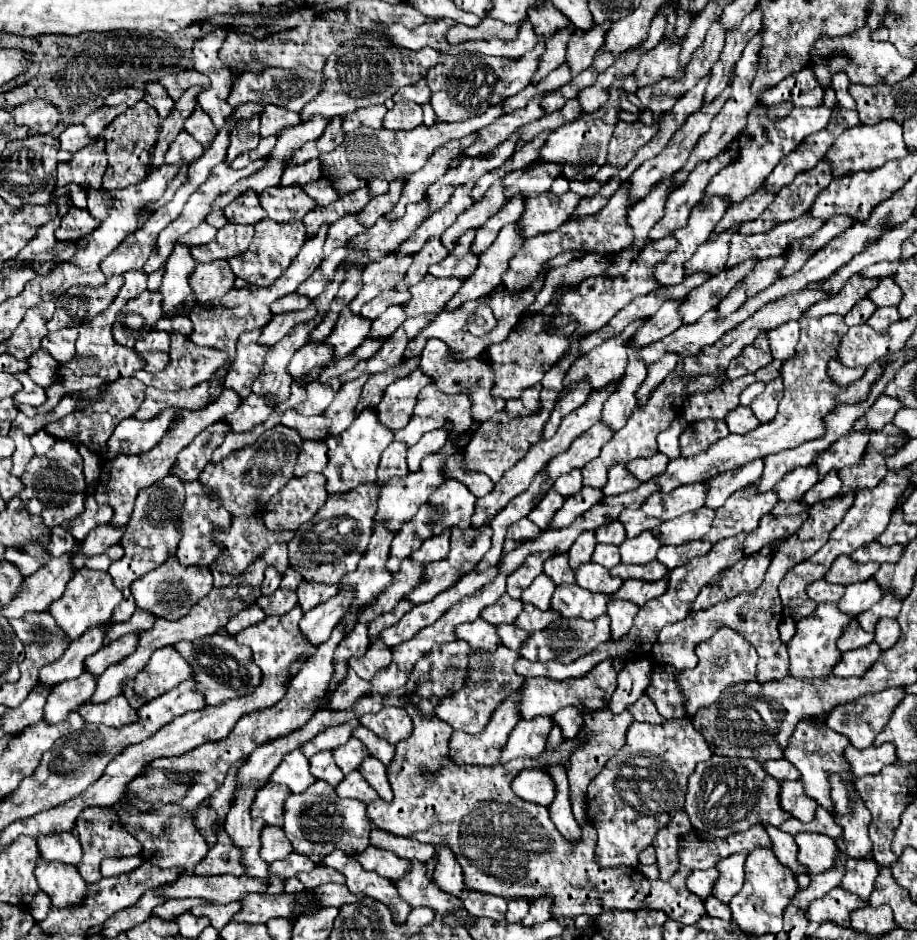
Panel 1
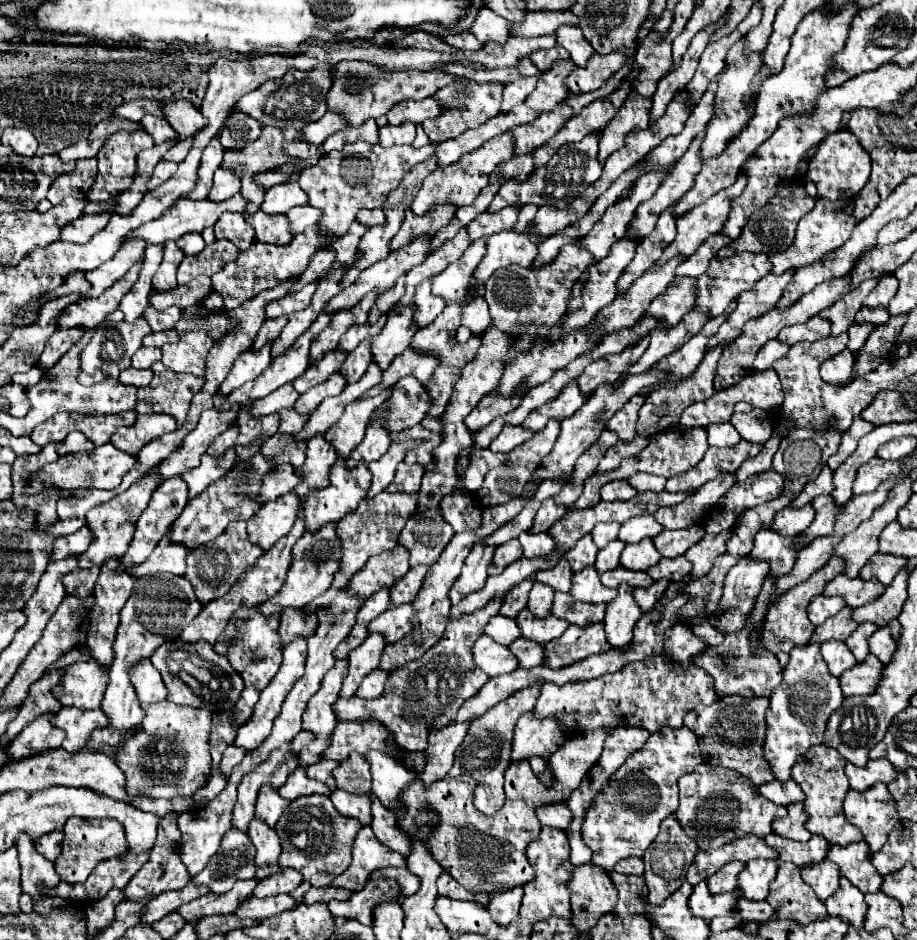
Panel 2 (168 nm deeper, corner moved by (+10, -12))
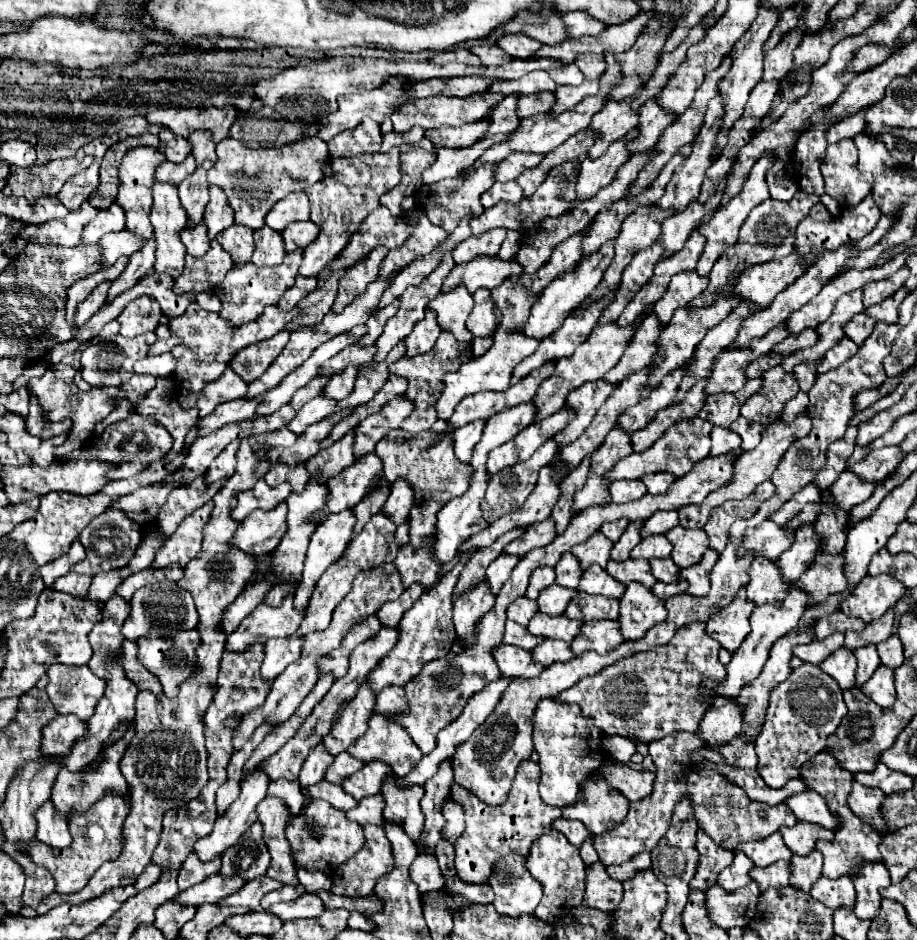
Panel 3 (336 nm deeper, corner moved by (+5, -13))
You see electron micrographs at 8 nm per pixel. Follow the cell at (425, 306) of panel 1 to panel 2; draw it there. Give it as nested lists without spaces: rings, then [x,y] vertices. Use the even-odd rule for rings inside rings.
[[[415,305],[399,307],[399,311],[389,315],[381,333],[371,339],[371,343],[373,343],[373,361],[383,371],[391,365],[395,355],[401,355],[409,347],[415,331],[417,331],[417,325],[413,323],[415,311],[417,311]]]

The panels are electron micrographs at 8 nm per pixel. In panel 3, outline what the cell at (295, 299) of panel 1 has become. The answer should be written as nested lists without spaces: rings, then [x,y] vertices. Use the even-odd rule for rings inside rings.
[[[278,332],[272,336],[272,340],[264,340],[264,344],[252,344],[236,354],[236,358],[230,362],[230,366],[242,376],[246,382],[254,382],[260,374],[266,372],[266,368],[272,364],[272,360],[284,350],[288,342],[288,332]]]

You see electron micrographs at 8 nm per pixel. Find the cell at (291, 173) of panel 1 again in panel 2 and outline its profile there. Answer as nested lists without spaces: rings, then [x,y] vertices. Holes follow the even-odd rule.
[[[287,181],[287,183],[279,183],[279,185],[273,185],[271,189],[267,189],[261,209],[265,213],[285,213],[291,207],[305,205],[305,203],[307,203],[307,195],[299,187],[299,183]]]

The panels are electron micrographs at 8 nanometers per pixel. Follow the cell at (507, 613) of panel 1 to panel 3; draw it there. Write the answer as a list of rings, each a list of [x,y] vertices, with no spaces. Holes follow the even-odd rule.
[[[512,620],[506,622],[506,634],[504,634],[504,644],[520,646],[524,650],[534,650],[540,642],[544,642],[544,636],[532,636],[526,628],[520,628],[520,624],[514,624]]]

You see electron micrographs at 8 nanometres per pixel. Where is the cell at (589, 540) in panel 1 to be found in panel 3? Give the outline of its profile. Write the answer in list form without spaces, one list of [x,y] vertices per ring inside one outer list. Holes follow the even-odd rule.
[[[596,532],[586,542],[576,544],[570,552],[580,560],[582,568],[588,568],[592,564],[600,564],[604,568],[606,562],[610,560],[612,546],[614,546],[614,542],[610,542],[602,532]]]

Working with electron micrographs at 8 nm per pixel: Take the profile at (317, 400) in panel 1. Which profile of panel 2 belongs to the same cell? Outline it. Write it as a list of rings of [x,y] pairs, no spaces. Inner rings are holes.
[[[281,409],[279,415],[279,431],[281,431],[281,433],[293,433],[293,435],[295,435],[295,433],[299,433],[301,427],[309,421],[308,415],[301,415],[301,413],[297,413],[295,409]]]

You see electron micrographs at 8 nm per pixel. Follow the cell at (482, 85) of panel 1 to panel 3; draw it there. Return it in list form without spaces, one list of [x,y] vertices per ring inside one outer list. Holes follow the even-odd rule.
[[[480,120],[480,124],[466,124],[464,128],[436,128],[436,132],[426,132],[426,136],[434,148],[468,148],[484,136],[484,128],[488,128],[488,120]]]

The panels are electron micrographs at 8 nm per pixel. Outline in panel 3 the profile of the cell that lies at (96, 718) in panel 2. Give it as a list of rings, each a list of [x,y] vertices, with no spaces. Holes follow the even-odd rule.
[[[56,716],[42,728],[40,752],[44,756],[68,754],[72,744],[84,734],[86,724],[76,716]]]

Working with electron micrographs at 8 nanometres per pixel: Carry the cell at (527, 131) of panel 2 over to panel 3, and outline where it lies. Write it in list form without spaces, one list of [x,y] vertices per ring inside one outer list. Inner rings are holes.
[[[514,152],[496,166],[494,180],[496,182],[516,180],[524,170],[538,166],[542,162],[542,158],[544,158],[544,154],[518,154],[518,152]]]

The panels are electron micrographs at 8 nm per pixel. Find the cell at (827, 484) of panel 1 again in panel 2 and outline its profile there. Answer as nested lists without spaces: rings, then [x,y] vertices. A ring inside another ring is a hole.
[[[805,505],[801,509],[785,507],[775,515],[771,529],[779,531],[781,535],[793,535],[795,537],[811,525],[813,517],[815,517],[815,509],[811,505]]]

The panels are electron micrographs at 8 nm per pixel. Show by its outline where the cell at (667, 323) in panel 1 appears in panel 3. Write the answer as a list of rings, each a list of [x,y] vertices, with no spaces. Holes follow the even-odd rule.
[[[604,380],[582,384],[582,388],[576,388],[574,392],[570,392],[566,406],[572,408],[576,416],[572,420],[568,420],[566,428],[562,432],[554,434],[552,440],[558,446],[566,446],[572,440],[576,440],[586,430],[586,426],[592,422],[596,408],[600,408],[612,392],[614,392],[612,384],[604,384]]]

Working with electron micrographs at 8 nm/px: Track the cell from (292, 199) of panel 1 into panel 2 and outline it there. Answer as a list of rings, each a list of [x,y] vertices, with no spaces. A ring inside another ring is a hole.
[[[261,209],[247,217],[249,225],[255,229],[255,239],[263,243],[287,245],[293,239],[289,229],[289,219],[285,215],[267,215]]]

